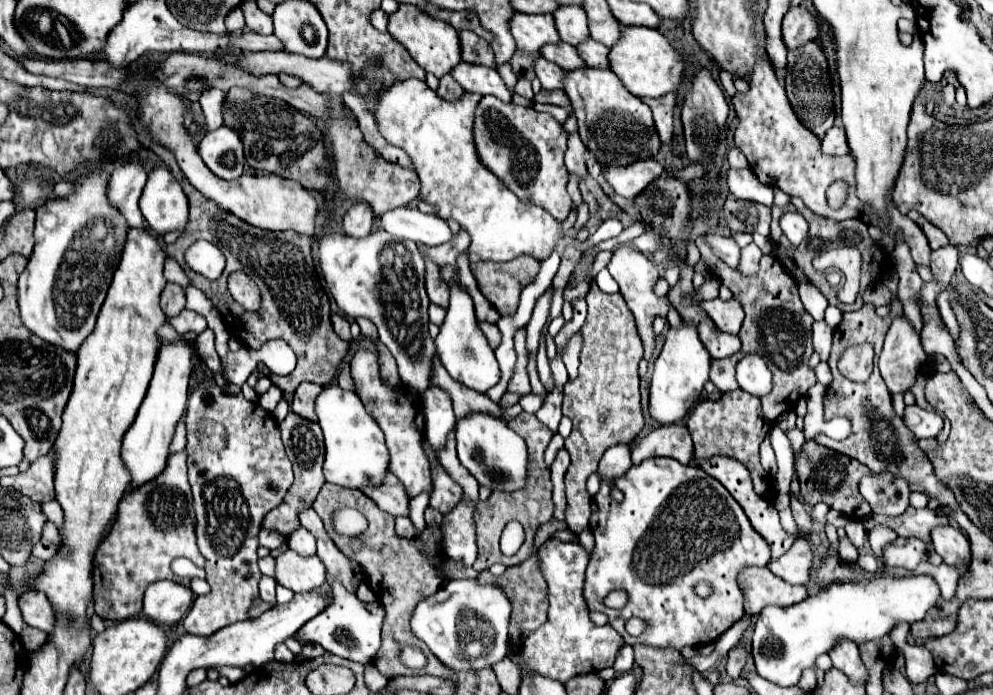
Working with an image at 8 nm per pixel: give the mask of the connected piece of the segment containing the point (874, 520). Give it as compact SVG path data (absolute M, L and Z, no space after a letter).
M909 507L899 517L867 515L863 519L863 525L865 525L867 531L873 529L877 523L891 527L893 531L897 531L899 537L917 537L921 541L931 541L933 527L949 525L949 517L943 515L941 511L929 511L929 509L913 509L913 507Z

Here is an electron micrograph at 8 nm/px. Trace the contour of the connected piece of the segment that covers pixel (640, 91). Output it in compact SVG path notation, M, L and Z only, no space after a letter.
M625 27L621 41L611 49L611 71L621 77L623 85L637 97L663 97L677 91L683 83L685 63L681 55L669 45L667 37L651 27Z

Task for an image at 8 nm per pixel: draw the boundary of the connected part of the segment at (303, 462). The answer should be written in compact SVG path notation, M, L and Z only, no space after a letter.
M289 411L289 415L279 423L281 427L281 437L283 437L283 445L287 451L289 461L293 463L293 471L295 471L295 481L289 487L283 503L279 507L275 507L273 511L269 511L263 519L263 529L269 531L277 531L283 537L289 537L289 533L293 533L293 529L299 527L299 511L301 509L309 509L319 493L319 489L325 483L323 477L323 457L325 457L325 447L323 447L323 437L321 437L321 427L313 421L307 421L303 417L299 417L297 413Z

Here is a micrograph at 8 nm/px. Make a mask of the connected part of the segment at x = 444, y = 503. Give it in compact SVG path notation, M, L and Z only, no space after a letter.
M423 439L423 449L425 455L431 463L433 469L433 493L431 493L431 507L441 511L443 515L449 513L463 497L463 489L445 473L445 469L439 465L439 461L433 455L431 445L427 443L427 439Z

